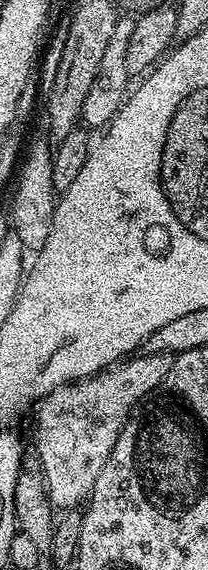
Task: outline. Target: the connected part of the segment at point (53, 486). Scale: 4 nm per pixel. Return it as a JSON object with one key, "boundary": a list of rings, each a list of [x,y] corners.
{"boundary":[[[145,352],[93,377],[71,381],[39,402],[36,451],[40,455],[39,468],[44,484],[48,486],[48,501],[53,510],[75,510],[92,496],[94,483],[98,483],[98,475],[102,467],[106,467],[106,459],[110,459],[110,451],[114,451],[114,443],[118,443],[124,424],[136,406],[160,386],[162,379],[166,379],[171,366],[171,356]]]}

